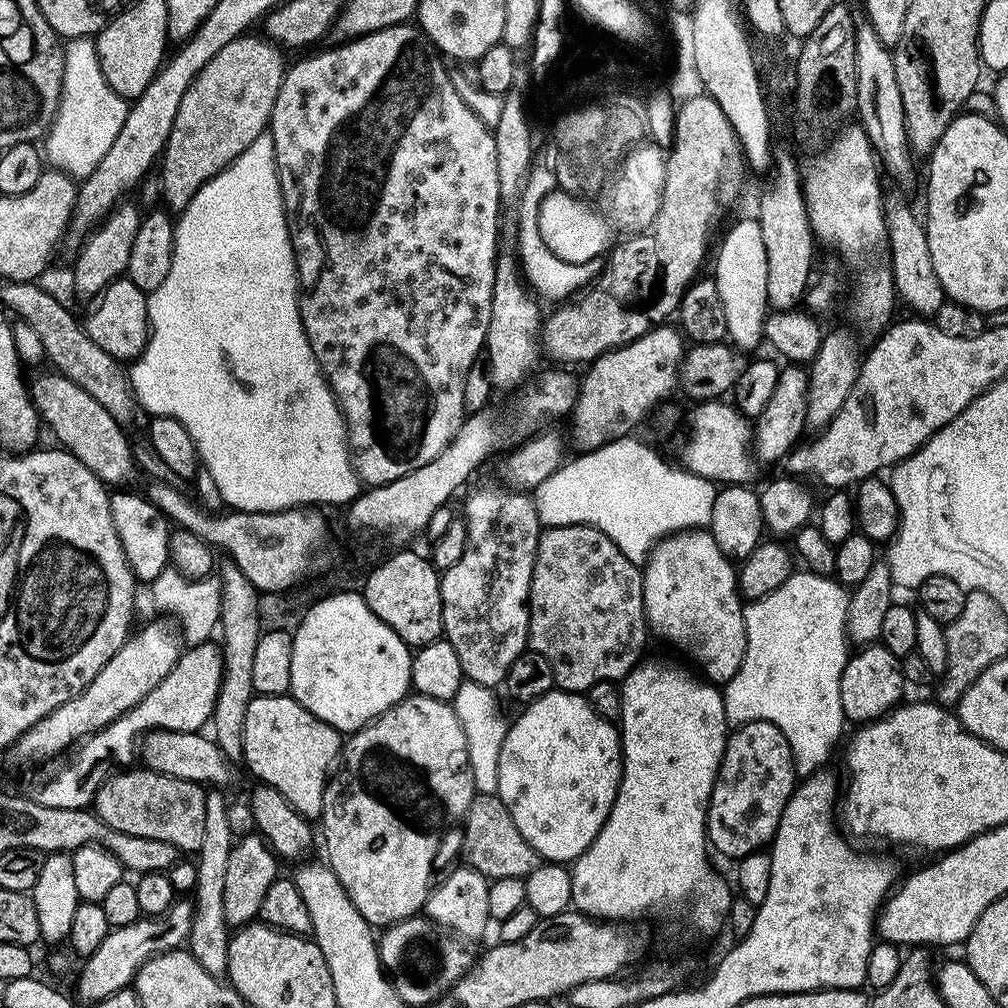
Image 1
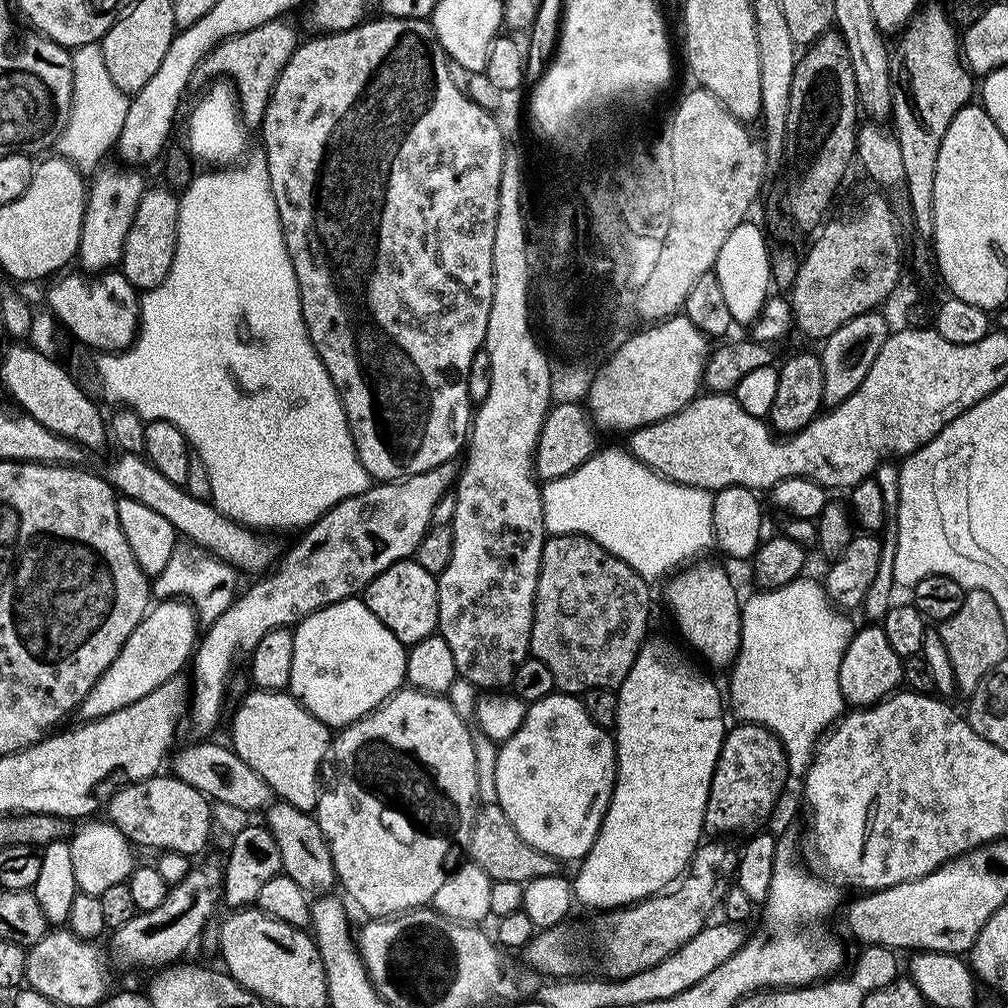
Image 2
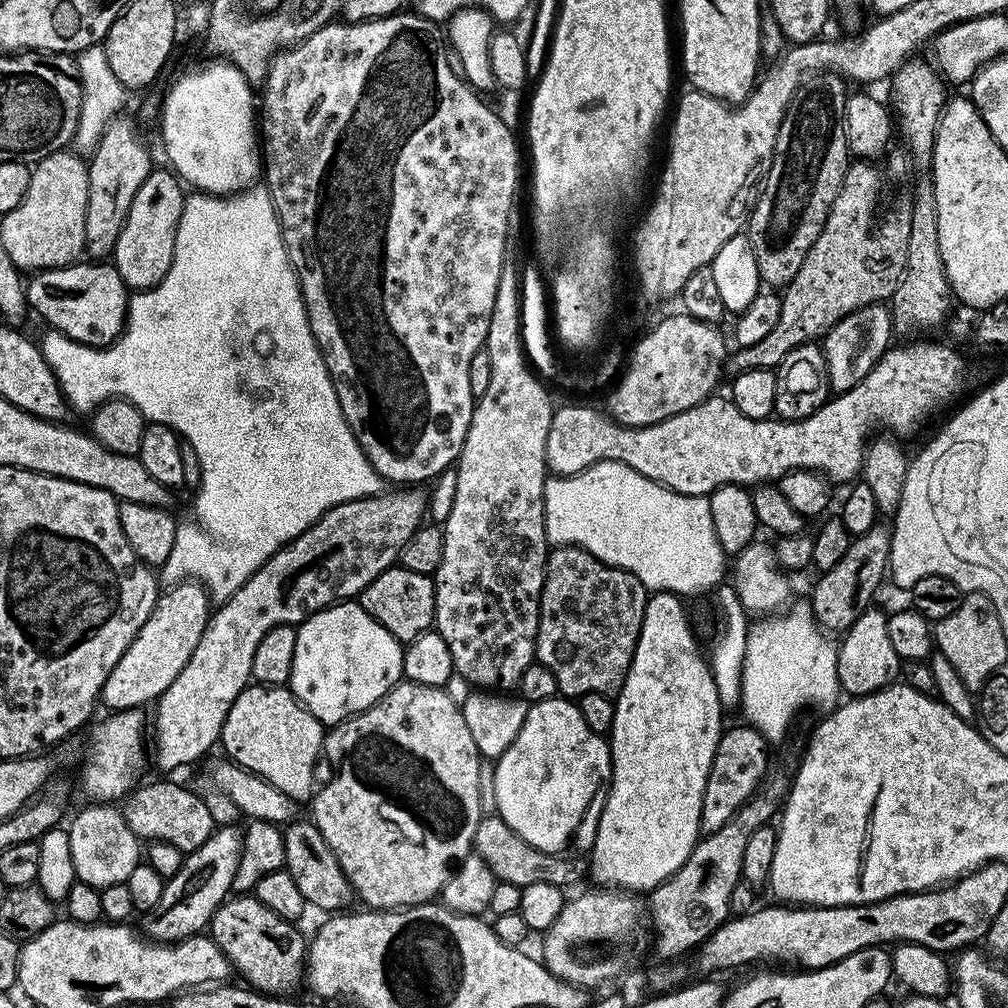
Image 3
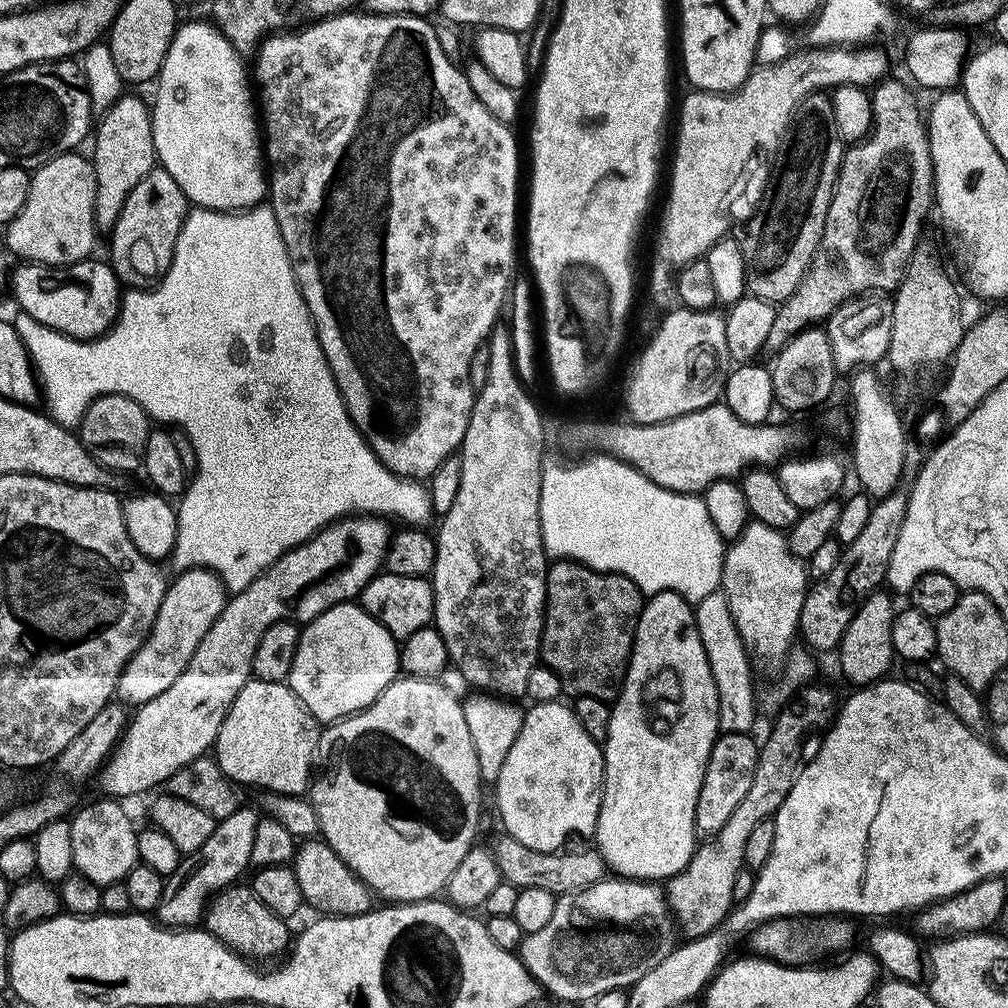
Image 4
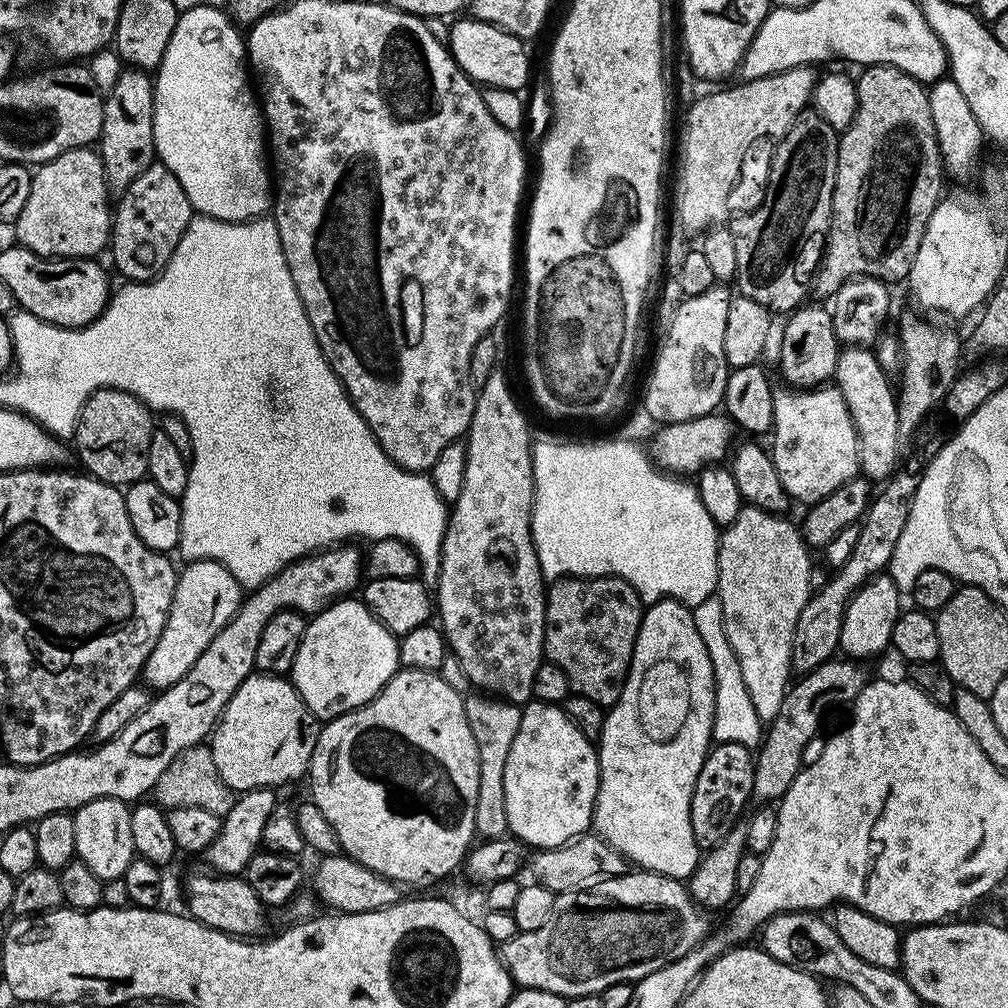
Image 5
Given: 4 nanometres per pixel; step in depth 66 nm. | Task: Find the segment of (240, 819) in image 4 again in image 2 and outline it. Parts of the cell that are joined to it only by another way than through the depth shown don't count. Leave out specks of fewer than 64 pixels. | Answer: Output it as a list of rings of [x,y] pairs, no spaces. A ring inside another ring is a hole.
[[[199,864],[193,866],[182,878],[182,882],[171,885],[162,906],[157,906],[155,910],[137,912],[126,926],[115,929],[111,933],[112,944],[116,947],[116,952],[120,955],[120,960],[124,964],[158,964],[157,966],[175,965],[180,955],[203,937],[205,928],[209,927],[212,914],[216,910],[216,903],[219,905],[222,900],[222,868],[217,864]]]

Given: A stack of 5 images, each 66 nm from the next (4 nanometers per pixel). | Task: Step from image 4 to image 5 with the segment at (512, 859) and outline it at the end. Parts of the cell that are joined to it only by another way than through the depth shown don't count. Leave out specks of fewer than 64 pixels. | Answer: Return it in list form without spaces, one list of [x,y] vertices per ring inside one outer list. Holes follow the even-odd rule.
[[[598,834],[578,836],[562,848],[542,848],[531,854],[532,861],[526,864],[526,868],[532,871],[531,879],[554,894],[593,888],[610,878],[625,876],[630,871],[628,859]]]

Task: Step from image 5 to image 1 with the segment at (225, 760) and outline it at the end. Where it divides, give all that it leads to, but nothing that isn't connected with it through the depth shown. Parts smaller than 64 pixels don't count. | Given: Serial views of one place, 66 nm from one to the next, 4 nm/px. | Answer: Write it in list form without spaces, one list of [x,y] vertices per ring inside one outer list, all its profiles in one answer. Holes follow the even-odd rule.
[[[256,694],[246,708],[243,763],[257,776],[261,785],[273,787],[296,812],[309,822],[321,819],[324,810],[324,790],[329,783],[328,767],[337,763],[342,752],[342,736],[335,728],[322,722],[306,710],[291,695],[261,696]]]

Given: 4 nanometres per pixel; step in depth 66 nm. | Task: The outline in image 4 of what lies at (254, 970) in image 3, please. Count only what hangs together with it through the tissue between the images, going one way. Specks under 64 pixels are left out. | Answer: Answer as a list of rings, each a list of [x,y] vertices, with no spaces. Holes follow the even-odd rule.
[[[237,882],[227,888],[221,888],[211,897],[202,917],[203,927],[211,936],[218,938],[228,948],[233,948],[239,956],[257,958],[256,956],[276,956],[289,947],[289,921],[283,916],[276,916],[252,893],[251,887]]]

